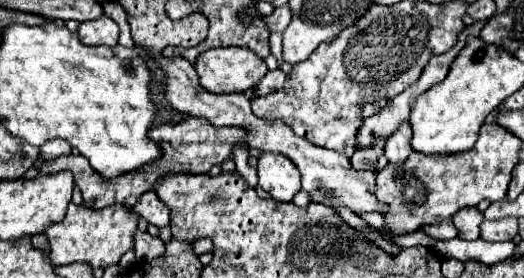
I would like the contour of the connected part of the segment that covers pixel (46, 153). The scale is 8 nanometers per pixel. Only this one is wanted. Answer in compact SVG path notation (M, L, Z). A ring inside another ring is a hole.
M51 140L51 142L45 142L41 146L41 158L43 160L51 160L51 158L57 158L57 156L63 156L63 154L69 154L71 152L71 146L67 146L67 142L63 140Z

